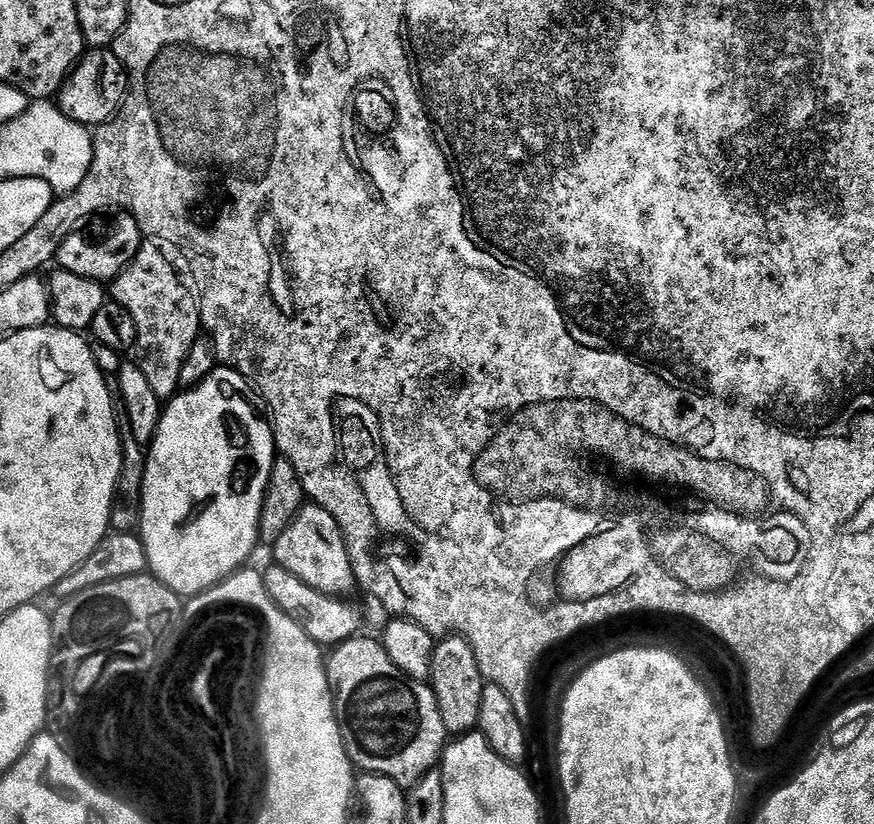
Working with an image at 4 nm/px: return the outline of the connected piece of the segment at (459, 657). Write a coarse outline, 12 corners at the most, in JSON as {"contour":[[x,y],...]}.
{"contour":[[452,634],[432,655],[430,687],[445,733],[479,725],[485,683]]}

